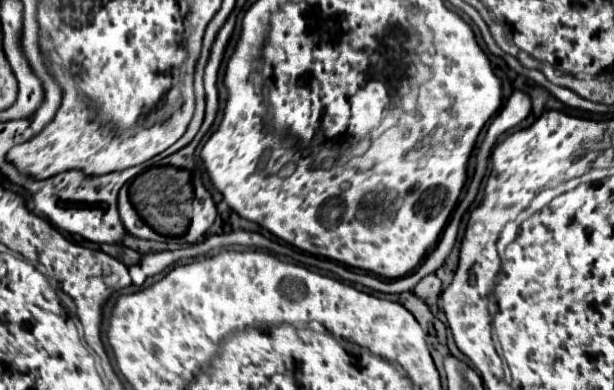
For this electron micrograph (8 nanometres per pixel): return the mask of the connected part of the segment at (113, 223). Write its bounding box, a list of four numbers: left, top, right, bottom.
[27,161,151,243]

